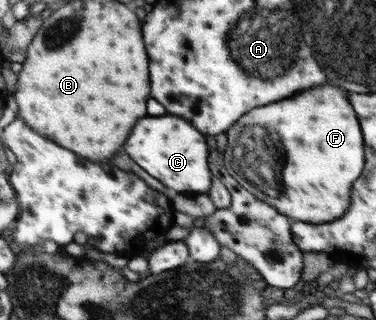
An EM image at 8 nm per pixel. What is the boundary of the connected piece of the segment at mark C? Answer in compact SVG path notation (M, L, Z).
M146 116L134 126L124 150L140 168L176 192L197 195L210 190L213 176L208 168L208 144L188 120L172 116Z

